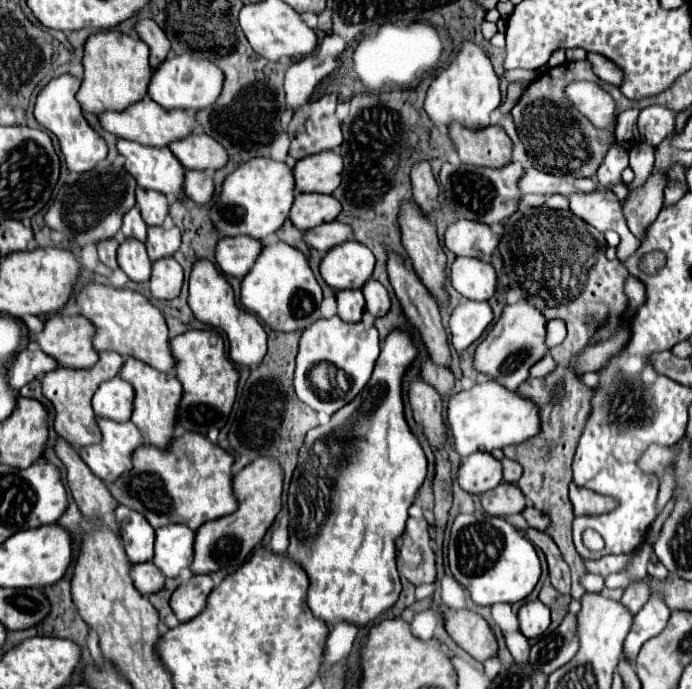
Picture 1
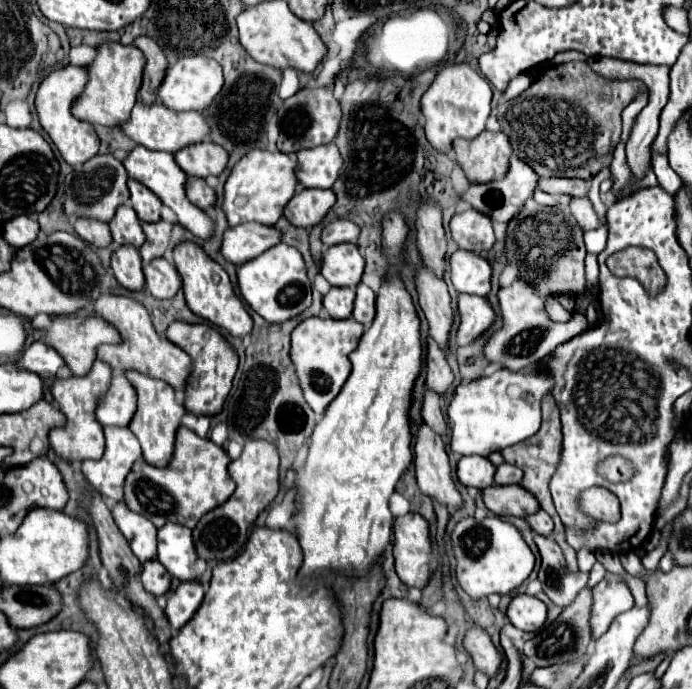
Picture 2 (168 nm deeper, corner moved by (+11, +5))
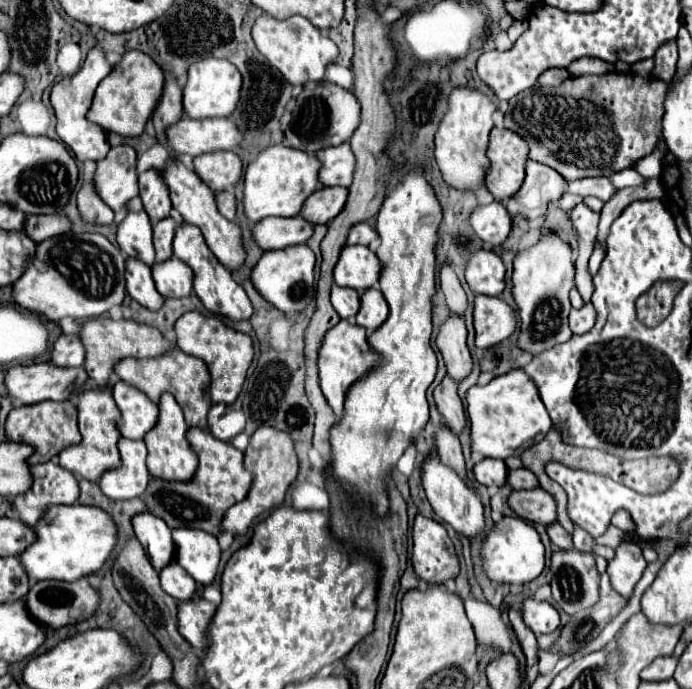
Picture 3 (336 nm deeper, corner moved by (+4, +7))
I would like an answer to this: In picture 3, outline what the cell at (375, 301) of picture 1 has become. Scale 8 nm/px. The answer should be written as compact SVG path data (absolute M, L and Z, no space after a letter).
M367 288L361 294L361 310L357 314L357 324L363 326L367 334L371 334L375 328L379 328L387 320L387 314L389 314L389 306L381 290Z

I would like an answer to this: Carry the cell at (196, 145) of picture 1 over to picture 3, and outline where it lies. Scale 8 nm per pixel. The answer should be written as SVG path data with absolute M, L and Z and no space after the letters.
M219 150L203 156L193 158L193 168L197 176L213 190L225 190L235 186L235 182L241 178L241 160L231 150Z

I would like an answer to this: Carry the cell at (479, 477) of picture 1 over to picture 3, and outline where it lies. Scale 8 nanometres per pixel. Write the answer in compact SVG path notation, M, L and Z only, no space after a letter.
M483 458L473 466L473 476L483 486L503 486L507 480L507 466L503 460Z

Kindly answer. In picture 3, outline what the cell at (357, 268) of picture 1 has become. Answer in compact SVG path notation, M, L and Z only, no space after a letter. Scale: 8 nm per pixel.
M345 246L339 262L335 264L335 284L355 288L357 292L367 290L379 278L379 258L367 246Z

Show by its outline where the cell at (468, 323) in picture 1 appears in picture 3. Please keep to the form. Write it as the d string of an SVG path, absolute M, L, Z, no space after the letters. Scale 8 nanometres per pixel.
M477 294L473 324L477 332L475 336L477 348L491 348L515 332L517 320L515 312L501 298Z

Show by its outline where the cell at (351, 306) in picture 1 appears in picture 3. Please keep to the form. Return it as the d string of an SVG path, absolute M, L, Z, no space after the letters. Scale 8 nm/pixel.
M333 284L331 304L341 318L355 318L355 314L359 312L359 292Z

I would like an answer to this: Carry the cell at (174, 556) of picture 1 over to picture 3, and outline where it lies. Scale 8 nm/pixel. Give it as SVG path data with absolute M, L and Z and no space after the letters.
M177 528L173 530L175 560L187 574L201 586L213 582L219 566L219 544L217 538L203 530Z

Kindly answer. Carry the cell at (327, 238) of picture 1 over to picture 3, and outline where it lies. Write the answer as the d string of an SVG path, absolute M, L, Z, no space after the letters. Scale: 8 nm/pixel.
M359 222L349 230L347 244L365 244L367 246L373 238L377 238L377 232L367 222Z

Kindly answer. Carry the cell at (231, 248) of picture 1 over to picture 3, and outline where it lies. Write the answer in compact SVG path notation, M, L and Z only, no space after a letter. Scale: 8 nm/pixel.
M301 216L295 218L265 218L251 228L251 236L261 250L279 250L293 244L303 244L313 234L313 226Z

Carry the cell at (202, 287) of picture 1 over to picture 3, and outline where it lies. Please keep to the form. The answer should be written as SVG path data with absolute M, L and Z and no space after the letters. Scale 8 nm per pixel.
M181 224L175 232L175 240L173 240L173 252L179 260L183 260L185 264L191 266L193 270L193 290L195 294L199 296L199 300L203 302L203 306L219 316L225 316L229 320L235 320L235 322L241 322L241 320L249 320L253 316L253 304L251 300L247 298L243 286L239 286L231 272L215 258L215 254L207 248L201 232L197 226L191 226L191 224Z

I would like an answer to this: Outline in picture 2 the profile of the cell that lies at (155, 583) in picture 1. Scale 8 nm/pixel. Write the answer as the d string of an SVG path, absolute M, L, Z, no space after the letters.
M150 560L142 564L142 572L140 572L140 580L144 584L144 588L154 594L154 596L162 596L170 590L170 582L172 576L164 570L164 566L160 566L160 562Z

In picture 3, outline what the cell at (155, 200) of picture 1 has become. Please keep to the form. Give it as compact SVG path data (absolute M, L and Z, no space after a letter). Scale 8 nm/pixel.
M151 168L143 174L139 174L139 190L141 190L141 200L143 206L149 214L151 224L163 220L171 212L171 200L169 200L169 190L167 184L163 182L159 170Z

